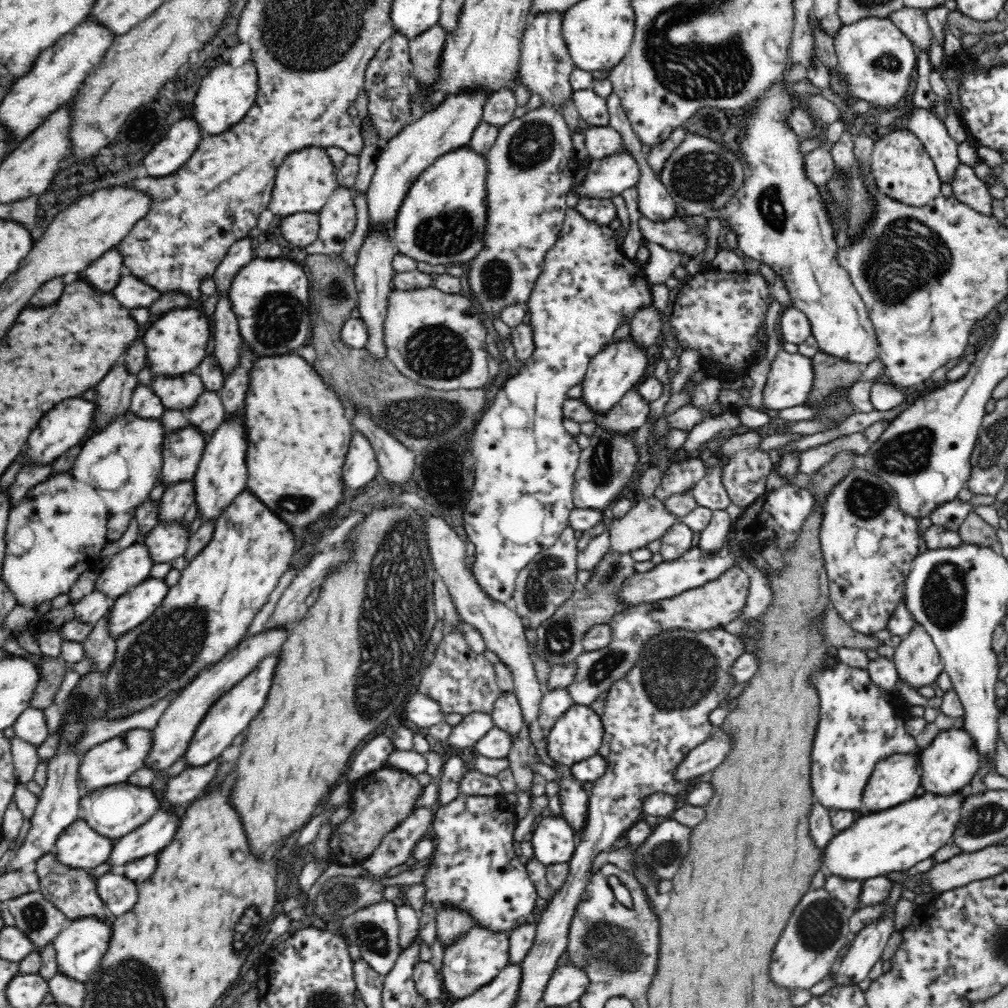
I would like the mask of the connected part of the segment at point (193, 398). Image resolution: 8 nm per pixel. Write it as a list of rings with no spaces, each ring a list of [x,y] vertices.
[[[192,372],[179,377],[155,375],[150,387],[165,409],[187,412],[205,391],[202,379]]]

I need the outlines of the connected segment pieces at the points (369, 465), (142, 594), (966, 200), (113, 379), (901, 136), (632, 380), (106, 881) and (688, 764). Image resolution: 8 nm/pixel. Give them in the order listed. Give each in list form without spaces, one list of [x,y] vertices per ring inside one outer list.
[[[362,433],[352,435],[349,450],[344,472],[342,472],[344,490],[354,490],[366,486],[370,480],[376,478],[379,468],[373,446]]]
[[[148,577],[119,596],[105,615],[108,617],[108,635],[114,642],[147,621],[162,604],[168,589],[163,580]]]
[[[965,163],[958,165],[958,172],[954,175],[954,179],[956,180],[951,186],[954,190],[954,198],[962,202],[970,210],[992,218],[993,198],[990,197],[988,192],[990,183],[980,180],[976,176],[975,170]]]
[[[120,360],[95,387],[94,416],[90,420],[88,433],[104,430],[117,416],[125,415],[131,405],[131,396],[138,386],[136,375],[128,373]]]
[[[900,125],[875,142],[868,172],[880,192],[907,206],[930,206],[941,195],[942,184],[934,161],[924,149],[922,141],[905,125]]]
[[[628,338],[618,343],[608,343],[588,365],[581,382],[580,401],[594,413],[594,417],[602,418],[608,414],[625,397],[625,394],[643,379],[644,370],[648,366],[648,358],[644,349],[638,349],[636,343]]]
[[[105,873],[96,880],[96,890],[114,918],[132,910],[137,901],[137,884],[124,875]]]
[[[714,728],[712,735],[696,748],[688,750],[684,760],[676,766],[674,779],[679,784],[688,784],[690,780],[714,770],[724,754],[728,754],[730,740],[720,729]]]

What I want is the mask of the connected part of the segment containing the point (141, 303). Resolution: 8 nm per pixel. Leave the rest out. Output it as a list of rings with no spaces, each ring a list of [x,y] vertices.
[[[130,273],[122,275],[113,293],[116,300],[128,309],[150,308],[151,304],[162,296],[162,292],[156,287]]]

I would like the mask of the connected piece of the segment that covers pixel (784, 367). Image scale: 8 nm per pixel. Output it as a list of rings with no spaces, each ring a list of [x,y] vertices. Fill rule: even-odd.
[[[780,348],[770,363],[763,389],[762,402],[766,412],[804,405],[813,378],[811,357],[798,352],[790,354]]]

